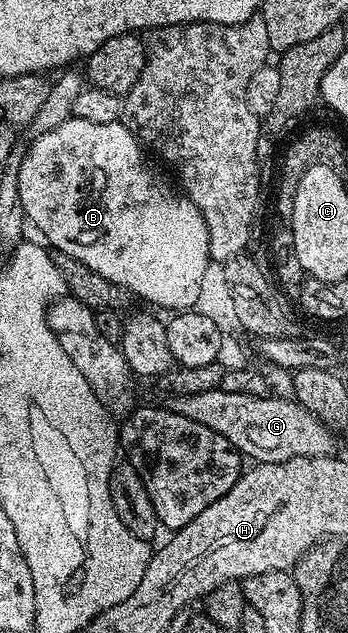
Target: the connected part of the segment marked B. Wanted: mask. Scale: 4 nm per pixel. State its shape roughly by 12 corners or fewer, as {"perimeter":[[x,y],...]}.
{"perimeter":[[32,141],[21,206],[54,251],[194,309],[207,223],[141,141]]}

